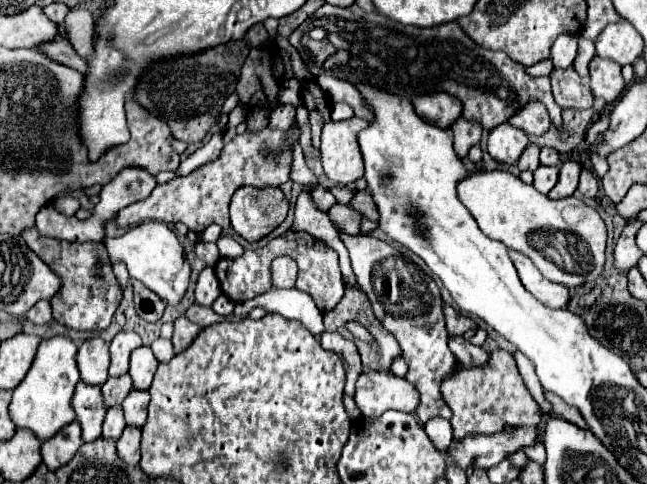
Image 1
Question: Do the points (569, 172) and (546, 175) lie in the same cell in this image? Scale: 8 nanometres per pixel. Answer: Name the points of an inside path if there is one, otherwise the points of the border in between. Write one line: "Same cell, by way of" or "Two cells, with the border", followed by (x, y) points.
Two cells, with the border (547, 195), (555, 187), (555, 184), (557, 183), (560, 166)

